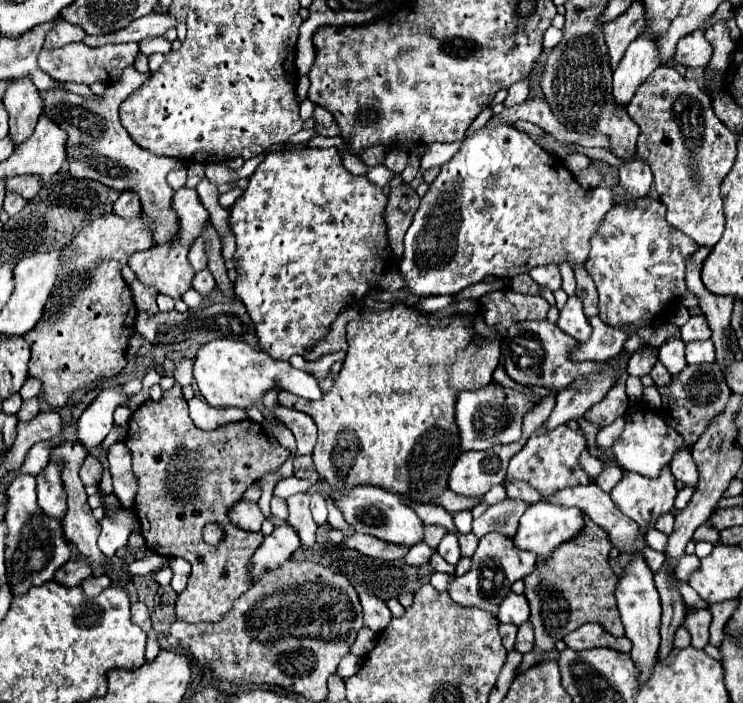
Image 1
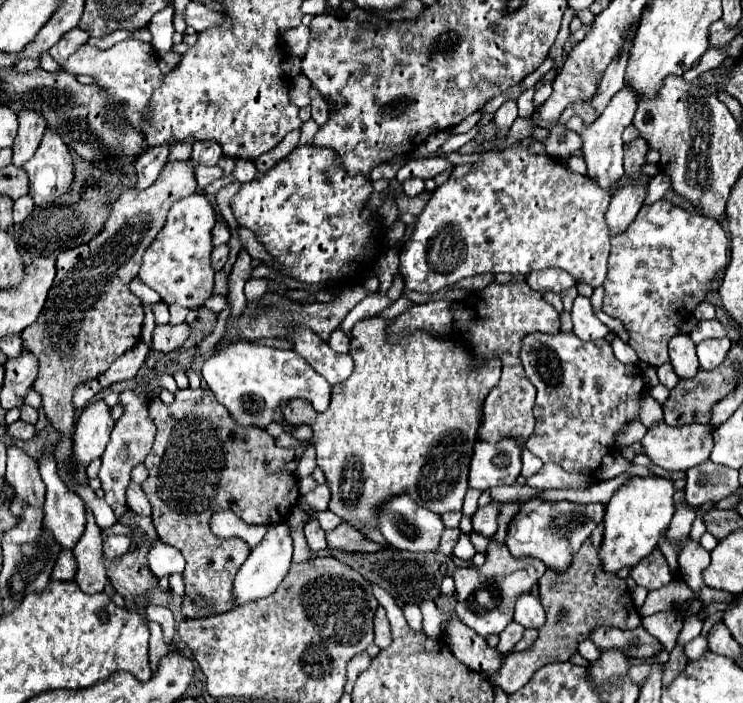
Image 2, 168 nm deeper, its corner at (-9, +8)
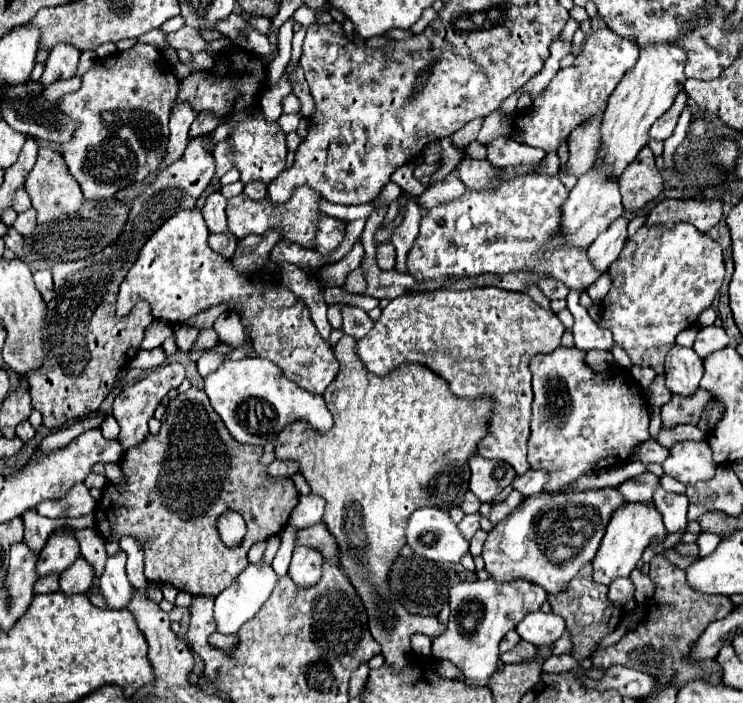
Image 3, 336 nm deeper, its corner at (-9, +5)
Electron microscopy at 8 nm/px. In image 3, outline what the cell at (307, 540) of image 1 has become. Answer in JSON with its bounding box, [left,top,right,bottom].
[289,545,323,587]

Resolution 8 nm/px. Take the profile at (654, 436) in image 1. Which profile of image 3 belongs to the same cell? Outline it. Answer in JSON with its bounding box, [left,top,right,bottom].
[663,441,717,485]

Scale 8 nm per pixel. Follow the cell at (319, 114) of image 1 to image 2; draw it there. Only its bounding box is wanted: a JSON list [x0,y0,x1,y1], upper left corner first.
[309,86,329,126]

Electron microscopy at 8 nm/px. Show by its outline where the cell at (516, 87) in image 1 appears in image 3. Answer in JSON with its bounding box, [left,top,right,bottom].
[487,137,545,167]

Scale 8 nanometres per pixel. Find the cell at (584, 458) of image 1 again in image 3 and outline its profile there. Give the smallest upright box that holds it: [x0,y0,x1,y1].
[631,439,667,464]

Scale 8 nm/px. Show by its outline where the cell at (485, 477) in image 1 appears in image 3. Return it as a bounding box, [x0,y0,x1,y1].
[469,455,515,501]

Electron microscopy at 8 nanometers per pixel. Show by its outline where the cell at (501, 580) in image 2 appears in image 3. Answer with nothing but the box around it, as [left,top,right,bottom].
[433,577,545,687]

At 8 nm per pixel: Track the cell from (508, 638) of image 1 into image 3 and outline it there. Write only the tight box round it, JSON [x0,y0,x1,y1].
[499,629,519,653]

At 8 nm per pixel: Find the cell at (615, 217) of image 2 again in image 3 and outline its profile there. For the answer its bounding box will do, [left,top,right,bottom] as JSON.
[587,215,629,273]

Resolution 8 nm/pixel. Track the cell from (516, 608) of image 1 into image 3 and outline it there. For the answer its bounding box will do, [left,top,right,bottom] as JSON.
[515,611,565,647]

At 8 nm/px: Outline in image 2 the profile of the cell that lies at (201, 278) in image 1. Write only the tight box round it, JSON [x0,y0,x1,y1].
[211,244,229,270]

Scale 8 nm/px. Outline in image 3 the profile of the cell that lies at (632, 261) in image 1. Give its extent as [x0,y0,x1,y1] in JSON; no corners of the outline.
[599,223,725,375]

